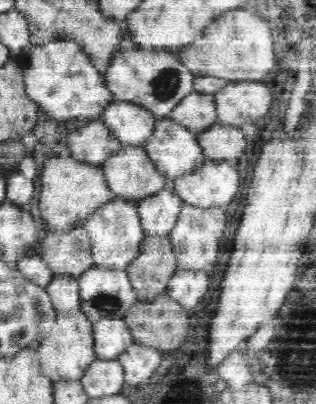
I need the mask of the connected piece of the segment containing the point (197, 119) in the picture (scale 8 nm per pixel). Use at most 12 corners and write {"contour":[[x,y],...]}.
{"contour":[[191,92],[169,118],[196,135],[218,123],[214,94]]}

